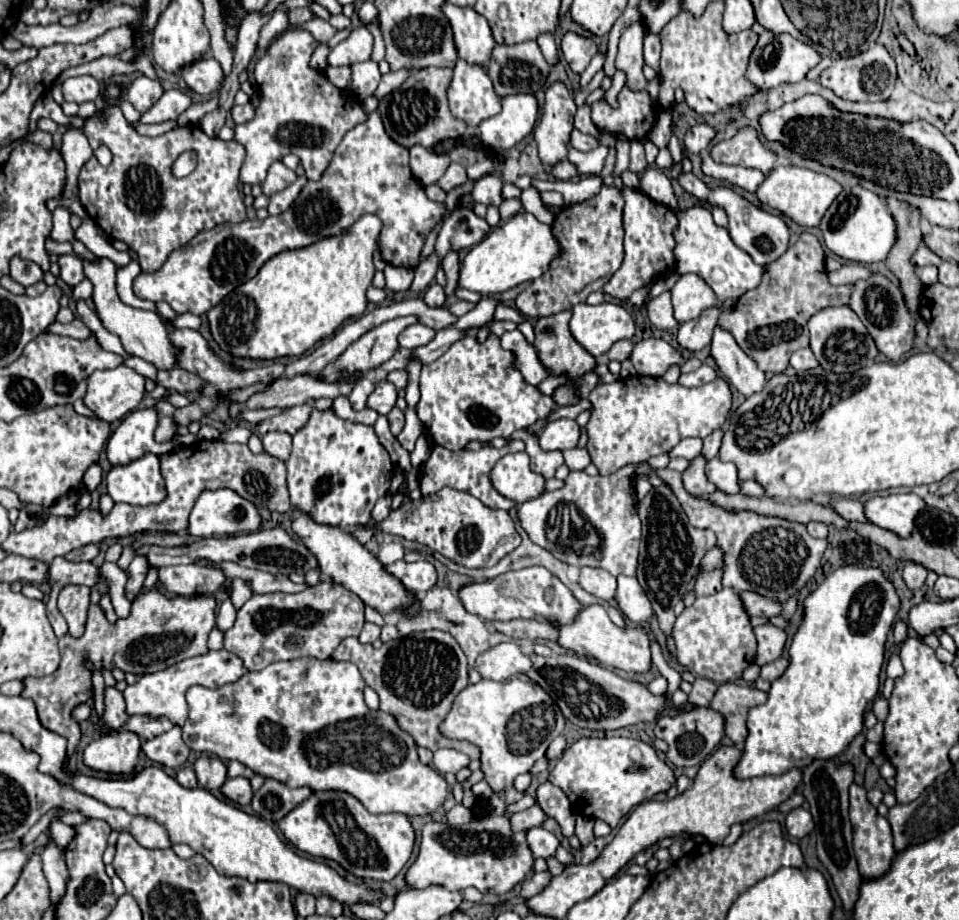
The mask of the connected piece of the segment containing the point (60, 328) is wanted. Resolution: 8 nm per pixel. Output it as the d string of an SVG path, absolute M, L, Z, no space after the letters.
M76 317L70 323L54 323L54 325L50 325L48 331L54 333L54 335L68 335L68 337L74 337L74 339L80 339L80 341L92 335L90 329L86 327L86 323L80 317Z

